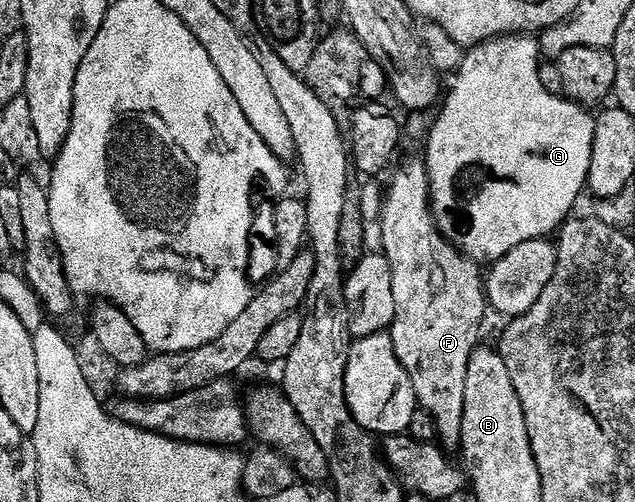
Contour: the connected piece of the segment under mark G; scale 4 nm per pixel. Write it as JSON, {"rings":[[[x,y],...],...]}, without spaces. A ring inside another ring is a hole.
{"rings":[[[530,34],[503,36],[469,49],[463,55],[462,64],[456,71],[454,79],[457,79],[450,88],[450,94],[445,95],[444,104],[446,102],[446,106],[439,114],[438,121],[437,118],[433,121],[424,140],[424,144],[426,144],[424,163],[430,179],[430,207],[434,210],[434,220],[438,223],[438,229],[446,235],[447,240],[453,242],[461,250],[463,256],[468,256],[471,260],[481,262],[486,266],[493,265],[494,261],[504,258],[504,254],[508,254],[508,250],[516,250],[516,246],[520,246],[524,242],[540,240],[557,233],[573,213],[570,211],[573,210],[578,195],[581,194],[582,188],[584,192],[590,179],[595,117],[582,105],[567,100],[563,95],[553,96],[548,90],[544,90],[543,83],[538,77],[539,65],[540,44]]]}

